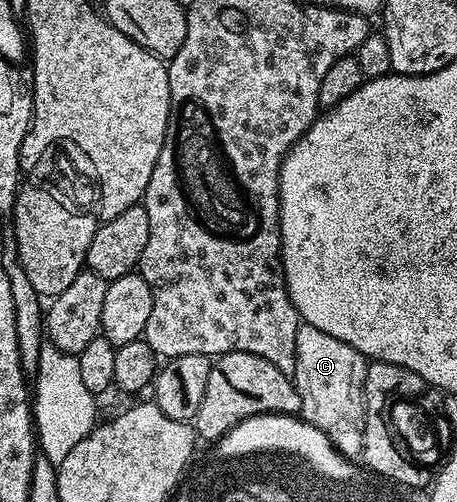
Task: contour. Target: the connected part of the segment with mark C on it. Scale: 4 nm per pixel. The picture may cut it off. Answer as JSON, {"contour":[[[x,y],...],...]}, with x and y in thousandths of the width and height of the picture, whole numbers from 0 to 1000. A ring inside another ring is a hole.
{"contour":[[[654,643],[648,657],[648,737],[639,755],[656,785],[659,835],[700,855],[722,875],[733,896],[759,912],[790,910],[796,888],[801,795],[792,771],[803,723],[801,711],[761,689],[761,681],[744,681],[744,673],[726,673],[726,665],[709,665],[709,657],[691,657],[691,649],[681,645]]]}

